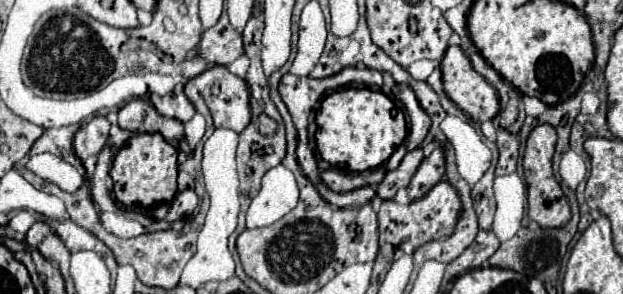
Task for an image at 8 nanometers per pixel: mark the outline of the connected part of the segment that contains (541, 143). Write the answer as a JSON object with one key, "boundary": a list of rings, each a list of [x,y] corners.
{"boundary":[[[537,125],[527,139],[527,149],[523,157],[523,169],[525,169],[525,179],[527,179],[527,199],[529,199],[529,219],[539,223],[539,227],[543,229],[561,229],[571,219],[569,203],[557,179],[553,179],[555,143],[557,143],[555,129],[551,125]]]}

